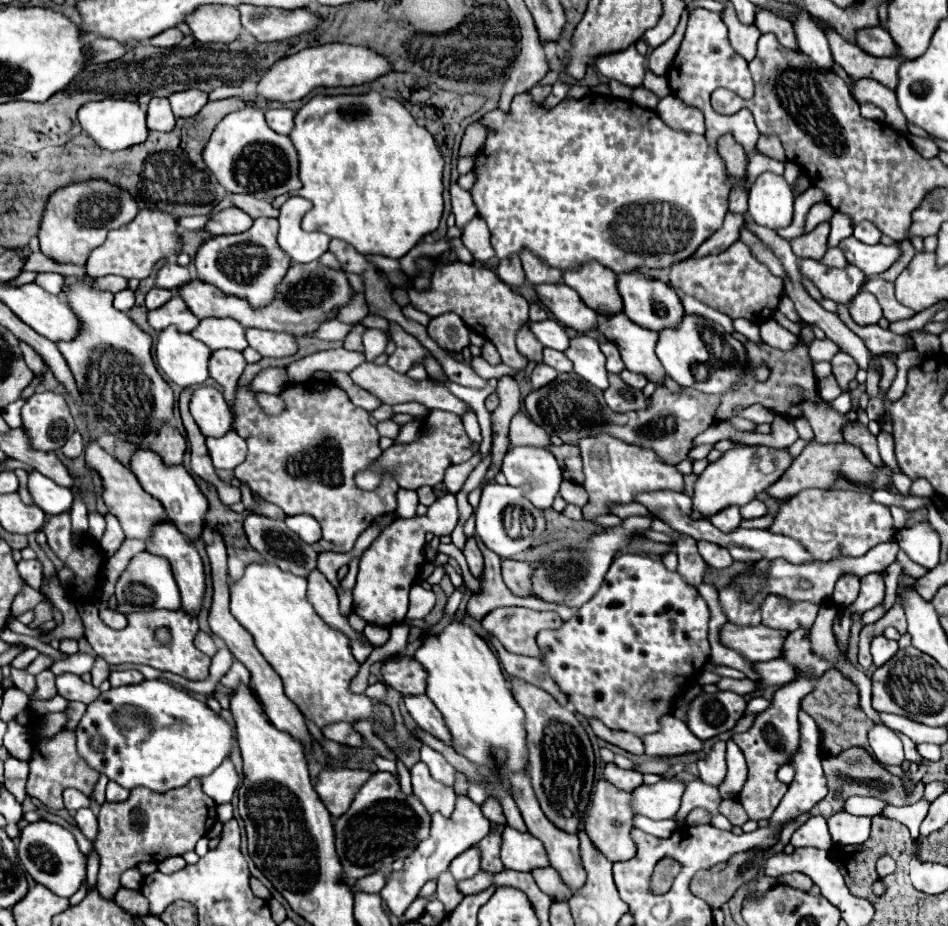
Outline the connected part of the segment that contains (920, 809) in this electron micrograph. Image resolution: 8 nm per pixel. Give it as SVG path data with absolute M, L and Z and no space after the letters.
M922 798L922 800L916 802L916 804L900 806L900 808L888 804L888 806L882 808L882 814L884 814L886 818L892 818L892 820L902 822L904 826L908 826L908 830L912 832L912 836L916 836L920 824L922 824L922 820L924 820L924 816L926 816L926 812L928 812L928 806L930 806L930 802L928 802L926 798Z

